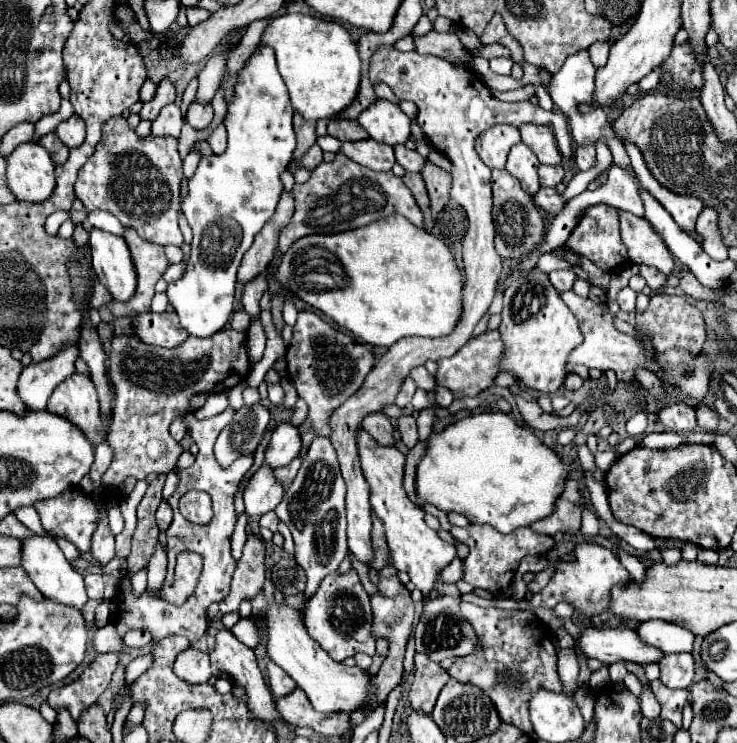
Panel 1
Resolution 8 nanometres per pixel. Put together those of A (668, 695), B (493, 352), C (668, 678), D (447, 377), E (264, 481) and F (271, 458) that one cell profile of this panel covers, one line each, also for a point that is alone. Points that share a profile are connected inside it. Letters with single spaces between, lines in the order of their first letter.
A
B D
C
E
F

